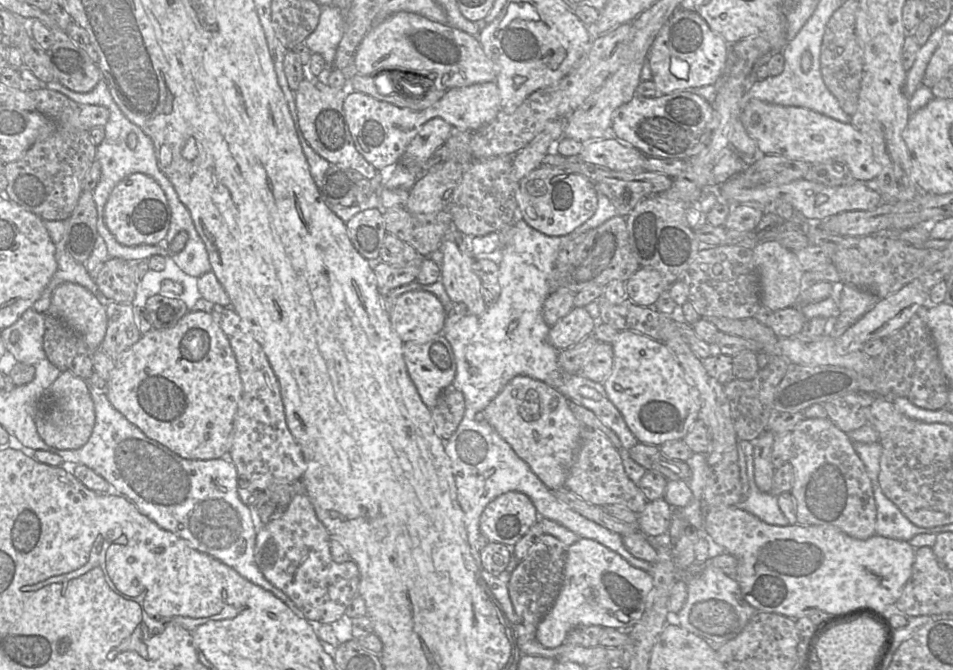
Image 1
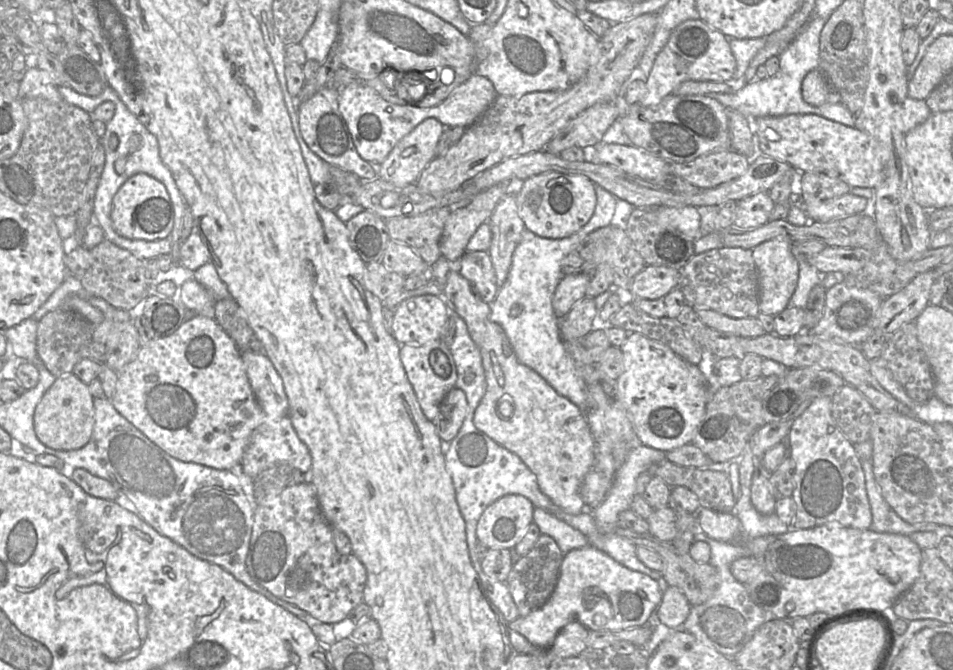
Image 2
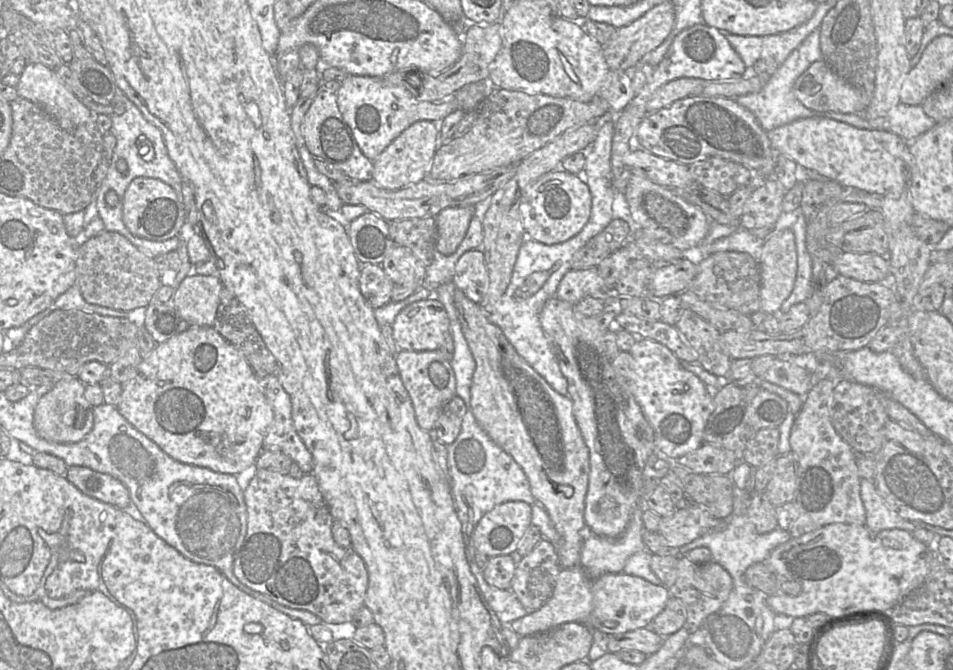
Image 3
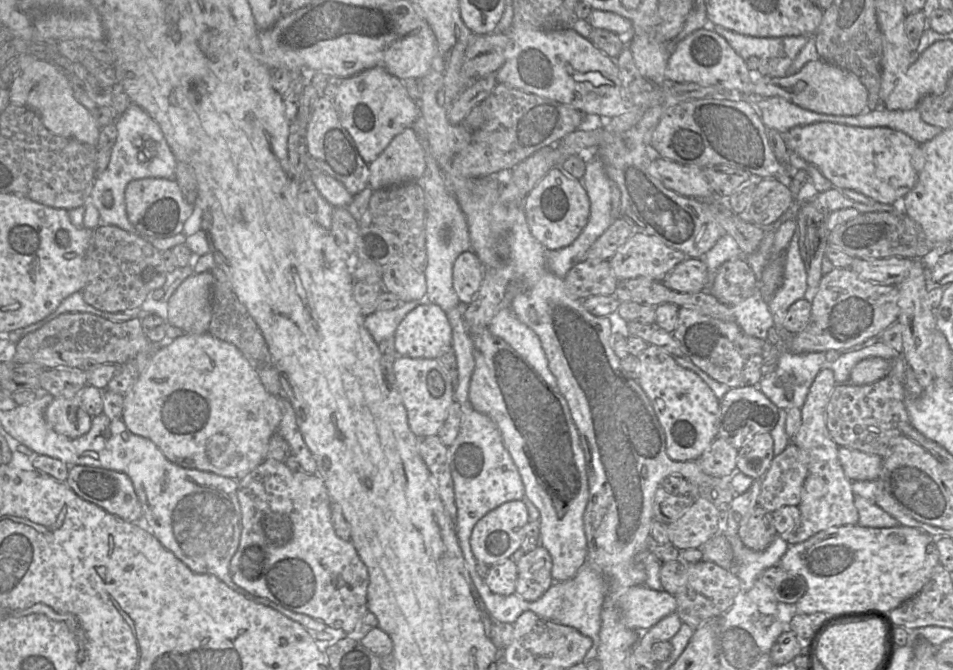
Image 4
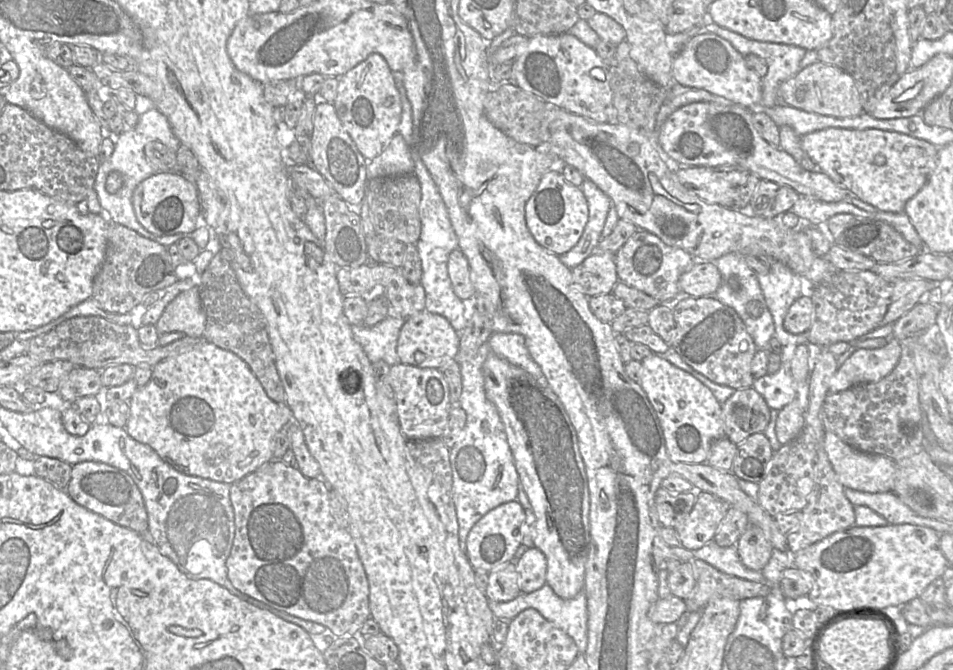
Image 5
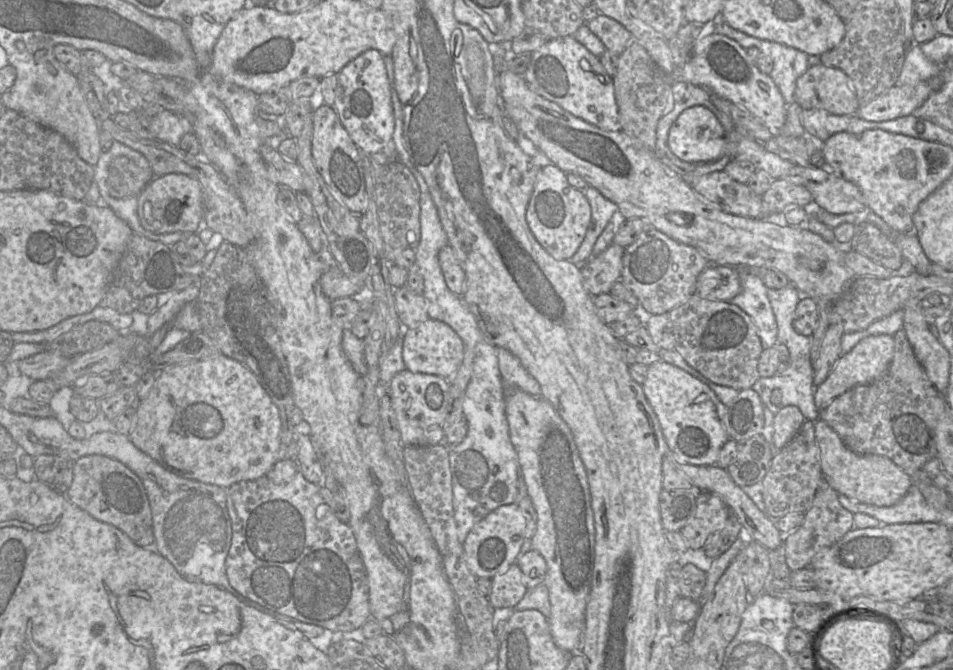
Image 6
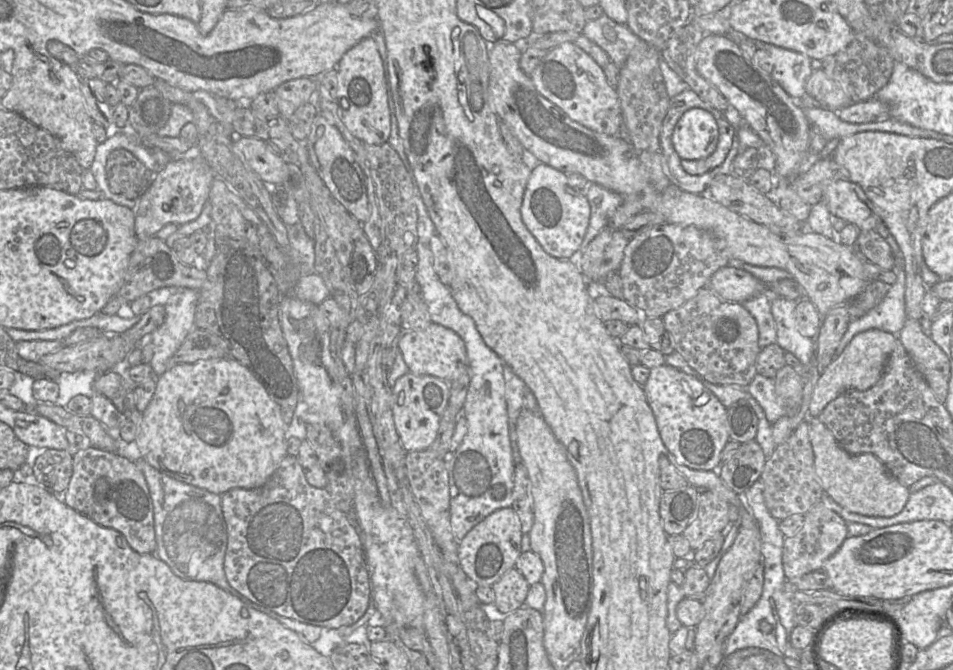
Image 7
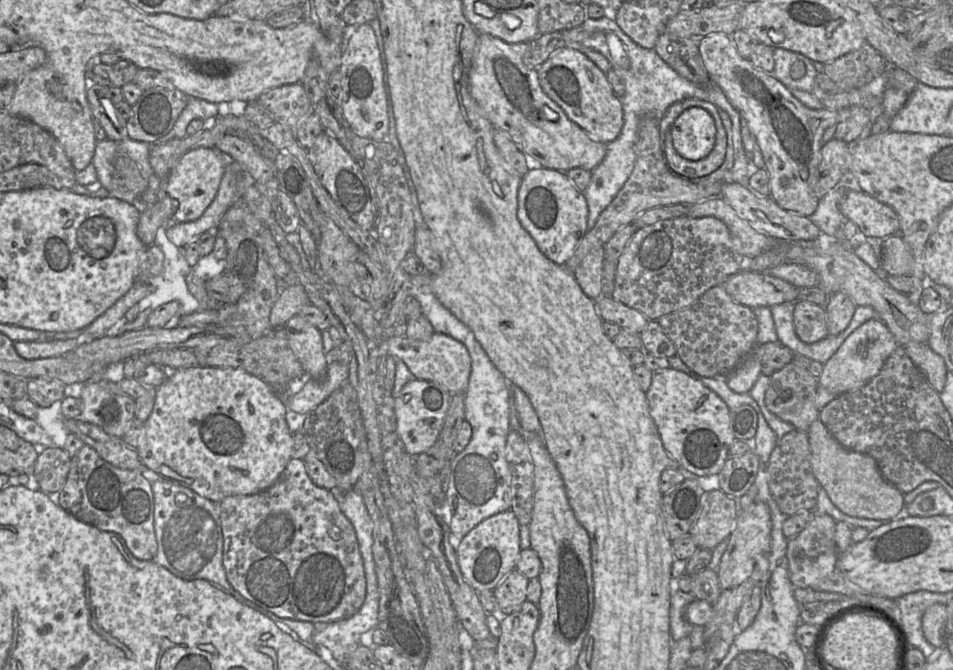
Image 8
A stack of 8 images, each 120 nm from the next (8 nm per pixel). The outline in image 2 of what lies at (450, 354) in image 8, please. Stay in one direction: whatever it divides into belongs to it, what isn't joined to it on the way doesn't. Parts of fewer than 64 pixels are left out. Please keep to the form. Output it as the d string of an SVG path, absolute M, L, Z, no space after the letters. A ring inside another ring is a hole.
M442 296L411 297L394 309L392 335L399 344L423 345L440 340L447 320L448 307Z

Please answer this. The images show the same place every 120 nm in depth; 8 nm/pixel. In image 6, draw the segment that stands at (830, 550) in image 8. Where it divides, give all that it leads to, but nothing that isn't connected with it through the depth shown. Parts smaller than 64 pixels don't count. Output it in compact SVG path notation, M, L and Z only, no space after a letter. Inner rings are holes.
M823 478L817 487L812 506L804 514L802 525L784 536L784 558L791 572L809 567L817 553L836 543L854 527L854 514L841 505L838 495Z

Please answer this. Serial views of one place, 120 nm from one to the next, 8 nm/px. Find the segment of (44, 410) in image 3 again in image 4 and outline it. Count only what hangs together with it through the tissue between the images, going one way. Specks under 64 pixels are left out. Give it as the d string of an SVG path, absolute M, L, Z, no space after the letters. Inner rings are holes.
M80 395L54 397L44 412L47 425L55 432L69 438L86 434L92 425L92 418L84 409Z

